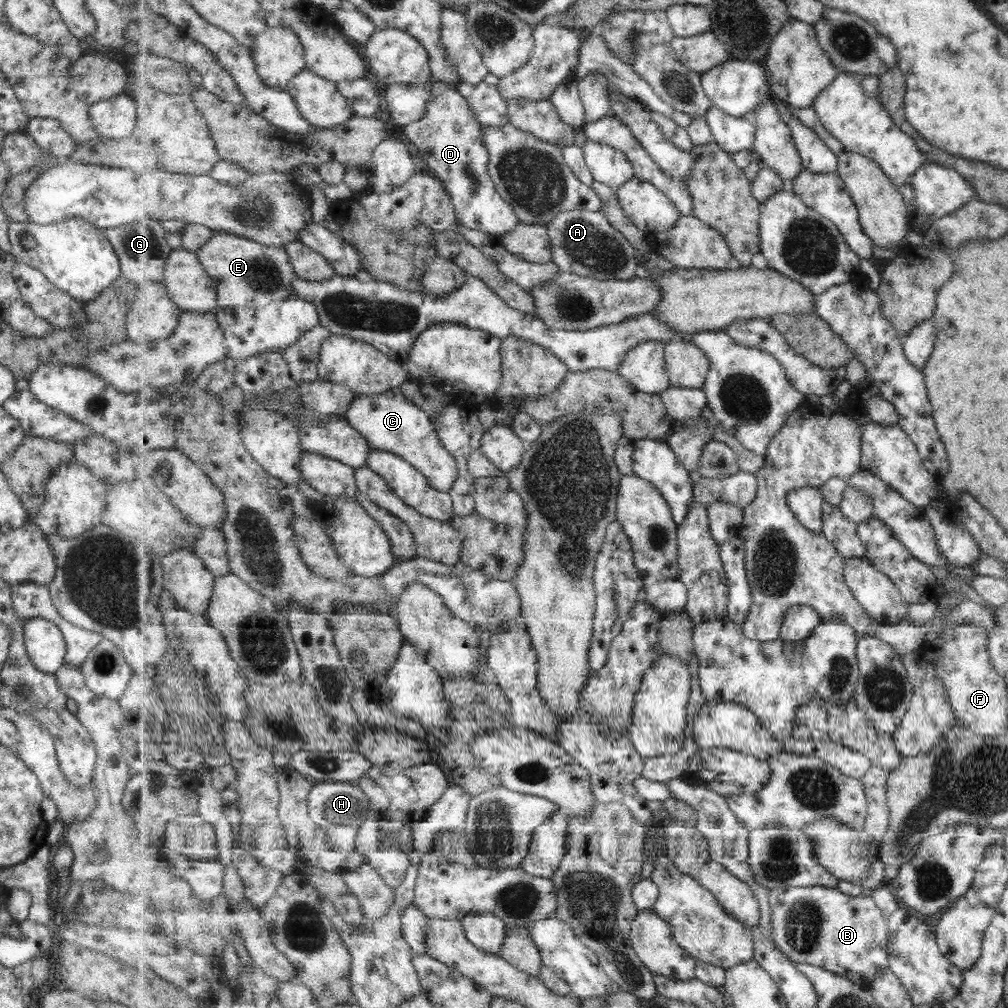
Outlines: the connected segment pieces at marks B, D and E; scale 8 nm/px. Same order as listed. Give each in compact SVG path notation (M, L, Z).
M783 886L771 891L769 902L774 942L792 961L829 969L867 988L890 965L888 919L868 893L849 896L837 888Z
M434 79L430 83L433 88L428 110L420 121L402 126L403 139L422 157L434 176L444 182L456 208L456 218L466 227L500 238L519 226L520 216L501 196L488 173L490 156L484 143L484 125L457 89L447 88Z
M219 231L213 233L196 255L207 275L216 282L218 307L259 309L295 296L293 279L298 275L288 252L282 247L261 244L261 241Z

